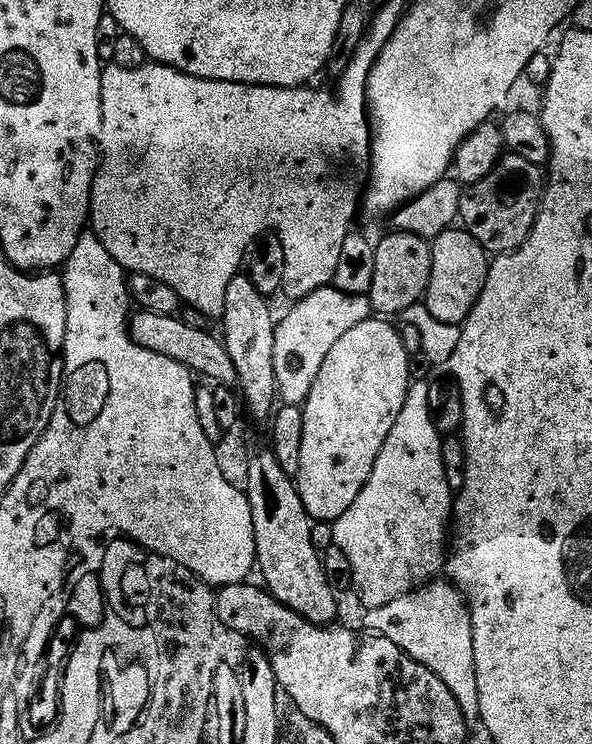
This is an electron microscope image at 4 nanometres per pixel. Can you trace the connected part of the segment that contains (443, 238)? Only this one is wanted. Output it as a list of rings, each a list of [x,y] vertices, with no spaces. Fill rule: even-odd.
[[[453,226],[435,237],[432,244],[432,277],[426,293],[430,314],[434,314],[438,322],[463,325],[486,286],[489,267],[489,253],[466,230]]]

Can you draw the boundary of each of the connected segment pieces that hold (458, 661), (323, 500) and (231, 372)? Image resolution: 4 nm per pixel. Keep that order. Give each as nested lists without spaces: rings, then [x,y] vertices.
[[[440,578],[423,586],[417,586],[405,596],[394,598],[382,609],[383,635],[426,667],[458,698],[465,716],[472,718],[480,711],[478,706],[478,678],[474,666],[474,630],[472,611],[463,592],[447,579]]]
[[[370,318],[334,342],[302,407],[302,462],[298,487],[313,521],[335,522],[358,498],[378,454],[406,406],[412,368],[395,323]]]
[[[140,310],[131,317],[130,331],[135,344],[151,352],[162,354],[171,360],[177,360],[182,366],[192,369],[193,373],[205,376],[213,385],[230,389],[237,387],[238,370],[234,370],[234,362],[226,350],[223,339],[212,332],[203,332],[186,326],[185,323],[173,316],[163,316],[162,313]]]

